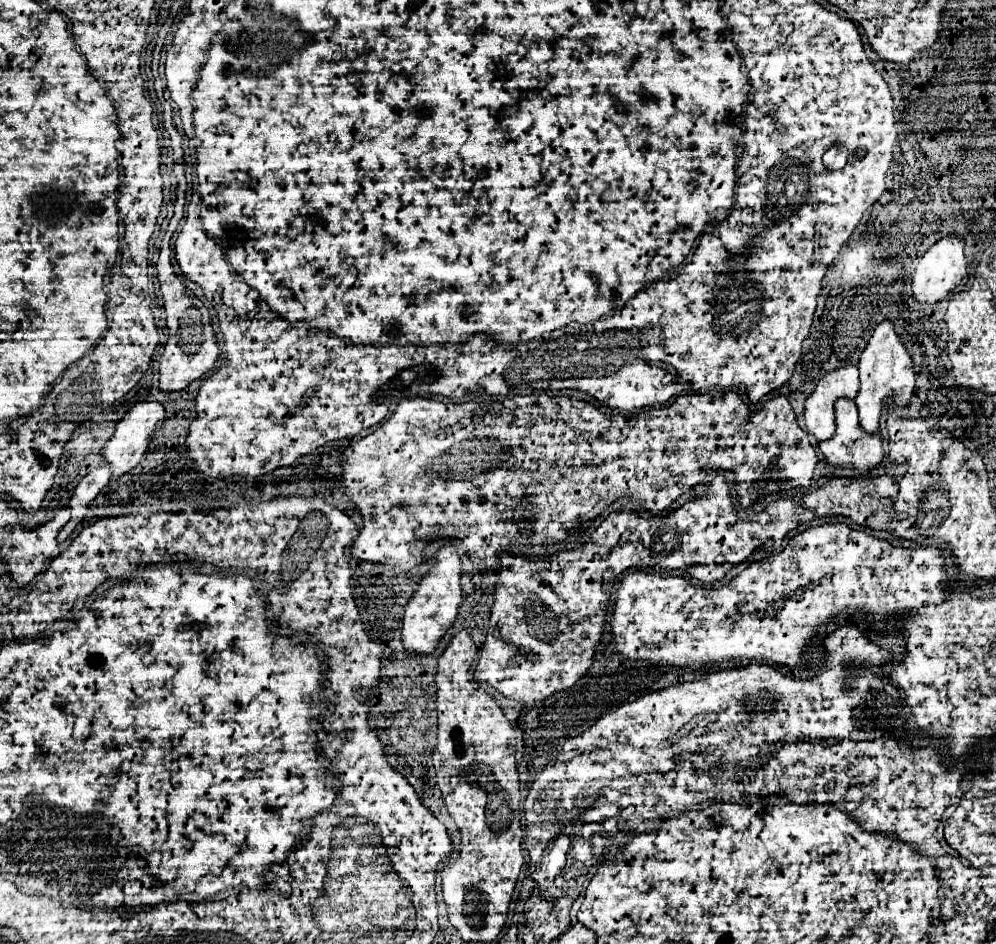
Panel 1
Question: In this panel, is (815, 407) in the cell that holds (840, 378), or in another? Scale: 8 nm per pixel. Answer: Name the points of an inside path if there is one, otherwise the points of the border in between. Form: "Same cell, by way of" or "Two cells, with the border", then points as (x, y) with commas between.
Same cell, by way of (828, 396)

